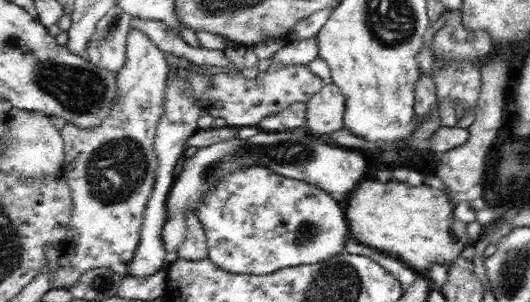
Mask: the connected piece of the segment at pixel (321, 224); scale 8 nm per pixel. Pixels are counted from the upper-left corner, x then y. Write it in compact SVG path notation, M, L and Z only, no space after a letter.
M250 162L249 165L239 165L237 169L225 173L209 189L205 189L205 193L201 193L201 197L195 201L193 211L199 218L199 223L201 223L205 233L206 244L208 246L208 258L221 270L226 270L230 273L249 276L269 276L273 273L280 272L281 269L318 264L319 262L331 260L332 257L341 255L345 252L343 249L347 245L347 237L352 239L346 210L333 196L323 191L319 186L311 185L306 181L295 178L285 177L284 174L277 173L275 169L264 165L264 162Z

